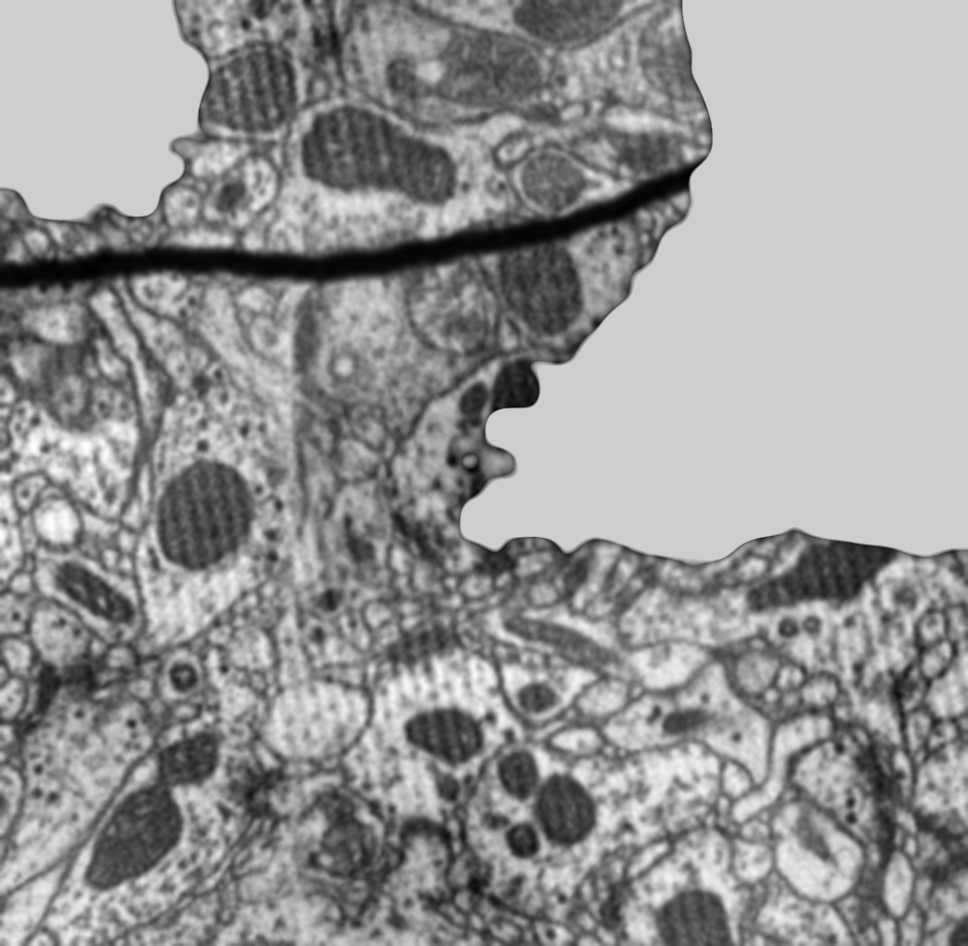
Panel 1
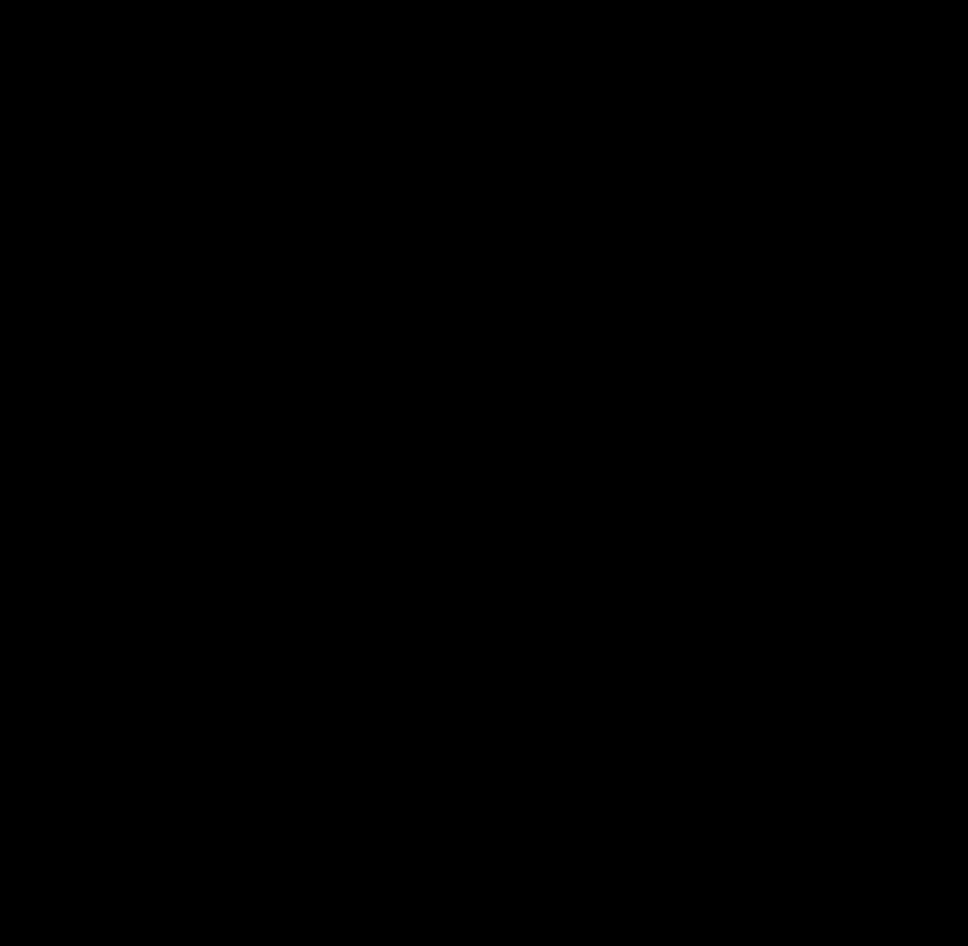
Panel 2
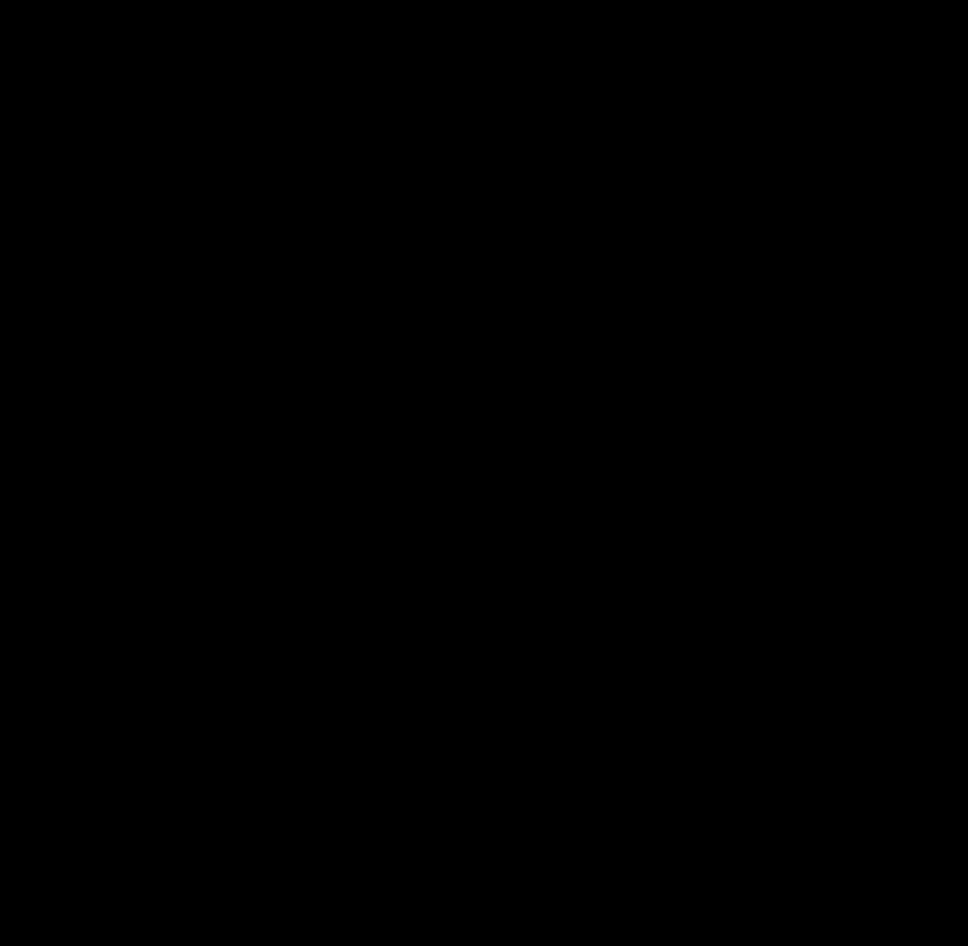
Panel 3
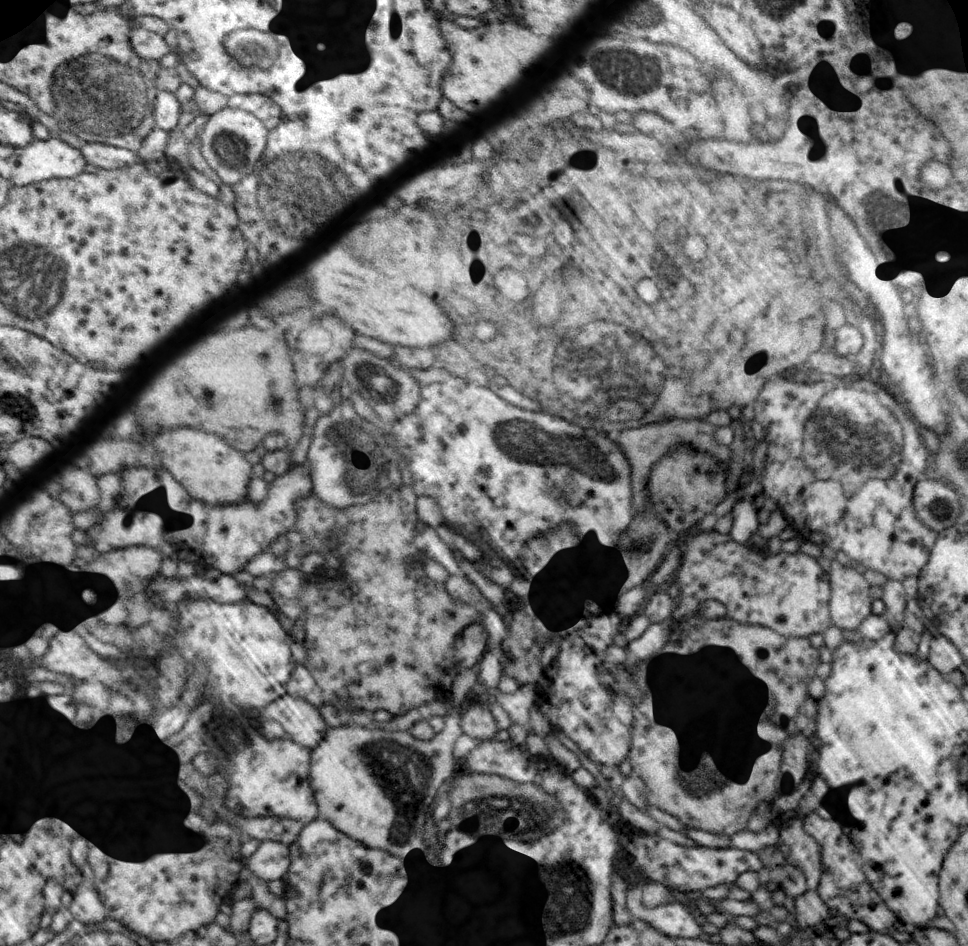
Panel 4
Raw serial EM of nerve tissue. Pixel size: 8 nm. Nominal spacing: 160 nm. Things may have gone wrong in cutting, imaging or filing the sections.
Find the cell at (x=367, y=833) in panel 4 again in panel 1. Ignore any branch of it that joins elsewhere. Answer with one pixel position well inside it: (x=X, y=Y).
(x=709, y=711)

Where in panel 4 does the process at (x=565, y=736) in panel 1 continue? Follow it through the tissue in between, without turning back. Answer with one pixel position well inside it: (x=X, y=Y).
(x=301, y=722)

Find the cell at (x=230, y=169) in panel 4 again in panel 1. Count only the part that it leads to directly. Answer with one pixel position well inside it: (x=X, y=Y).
(x=57, y=525)

